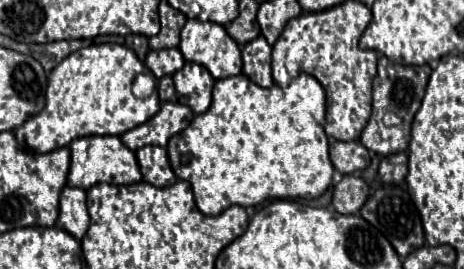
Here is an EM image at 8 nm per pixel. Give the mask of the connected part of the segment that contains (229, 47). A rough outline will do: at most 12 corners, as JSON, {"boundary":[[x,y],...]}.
{"boundary":[[188,19],[178,49],[214,79],[242,73],[240,47],[218,23]]}

